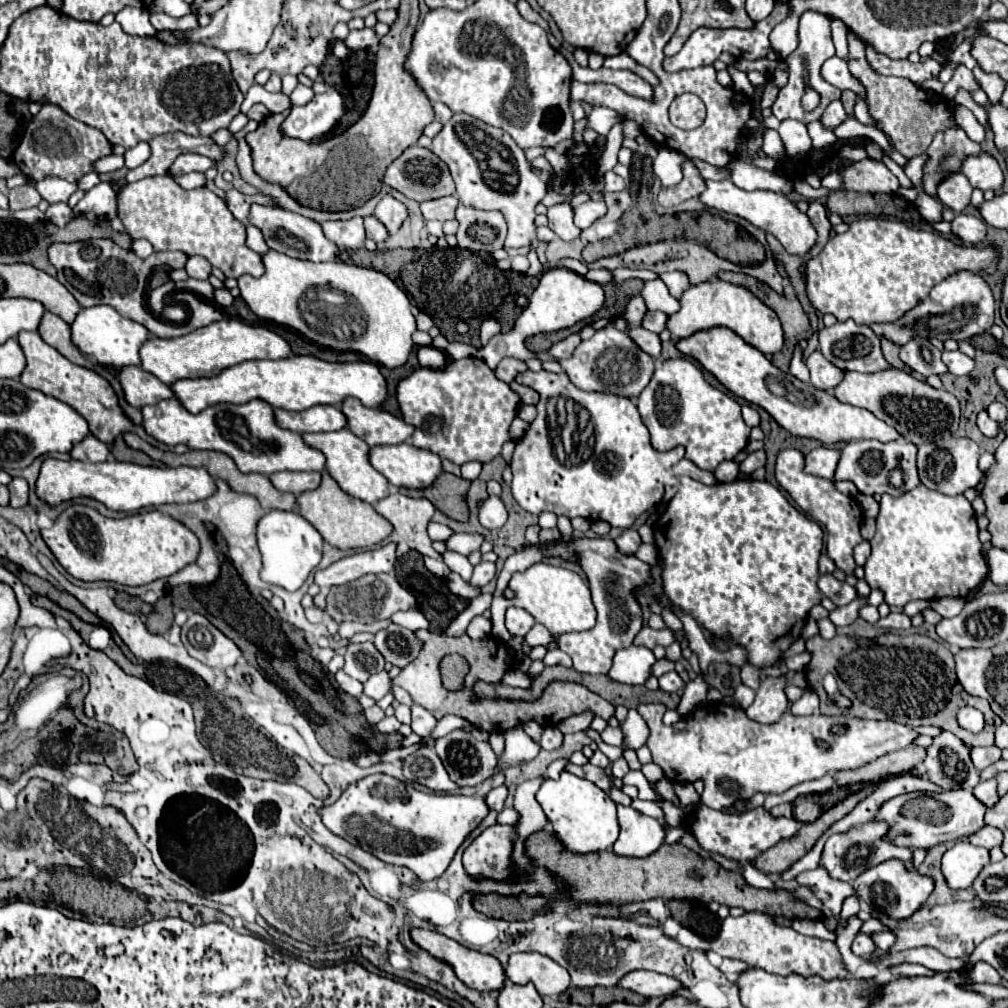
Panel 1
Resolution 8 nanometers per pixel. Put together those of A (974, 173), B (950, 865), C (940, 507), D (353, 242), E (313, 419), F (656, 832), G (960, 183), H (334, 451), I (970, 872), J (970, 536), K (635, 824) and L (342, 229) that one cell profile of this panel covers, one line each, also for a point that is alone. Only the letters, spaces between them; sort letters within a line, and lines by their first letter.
A
B I
C J
D L
E
F K
G
H

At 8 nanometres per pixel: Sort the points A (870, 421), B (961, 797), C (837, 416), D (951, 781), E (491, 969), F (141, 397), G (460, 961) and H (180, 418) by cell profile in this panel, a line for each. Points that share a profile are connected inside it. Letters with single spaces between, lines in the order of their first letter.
A C
B
D
E G
F
H

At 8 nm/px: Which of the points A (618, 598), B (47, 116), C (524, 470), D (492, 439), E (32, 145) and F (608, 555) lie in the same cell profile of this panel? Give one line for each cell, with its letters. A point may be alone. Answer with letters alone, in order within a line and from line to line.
A F
B E
C
D

